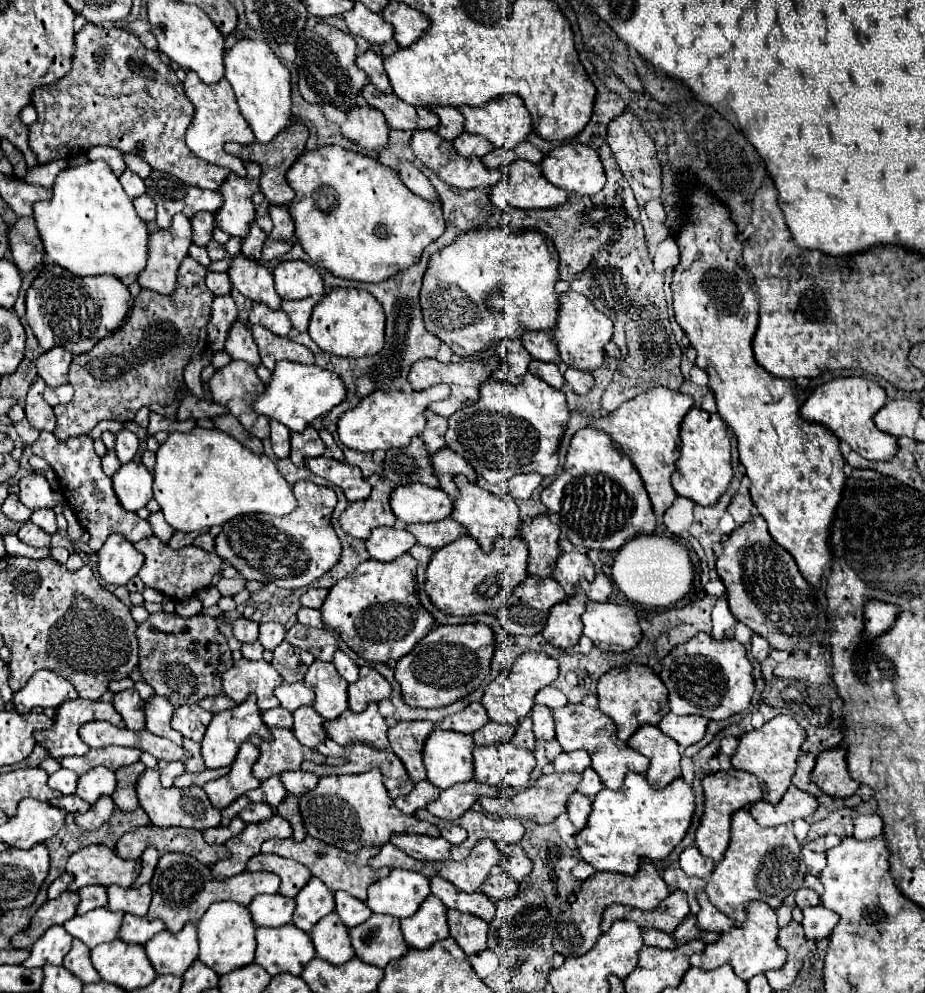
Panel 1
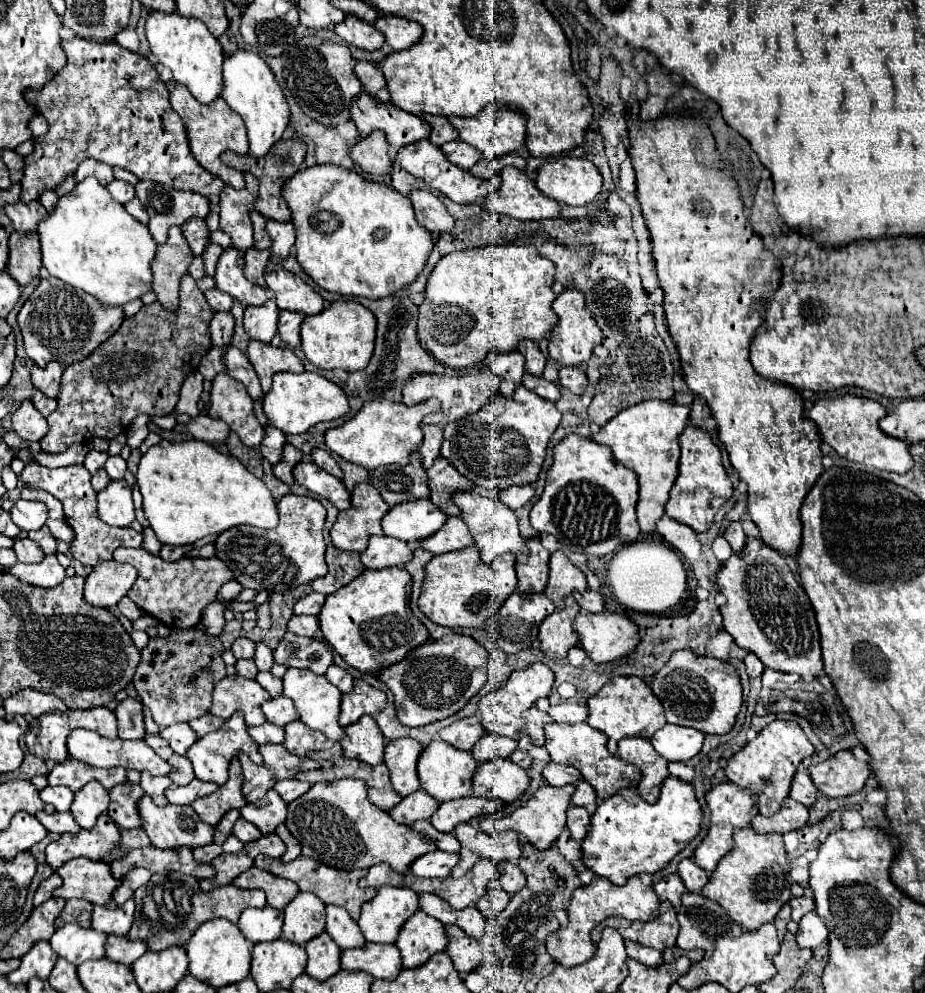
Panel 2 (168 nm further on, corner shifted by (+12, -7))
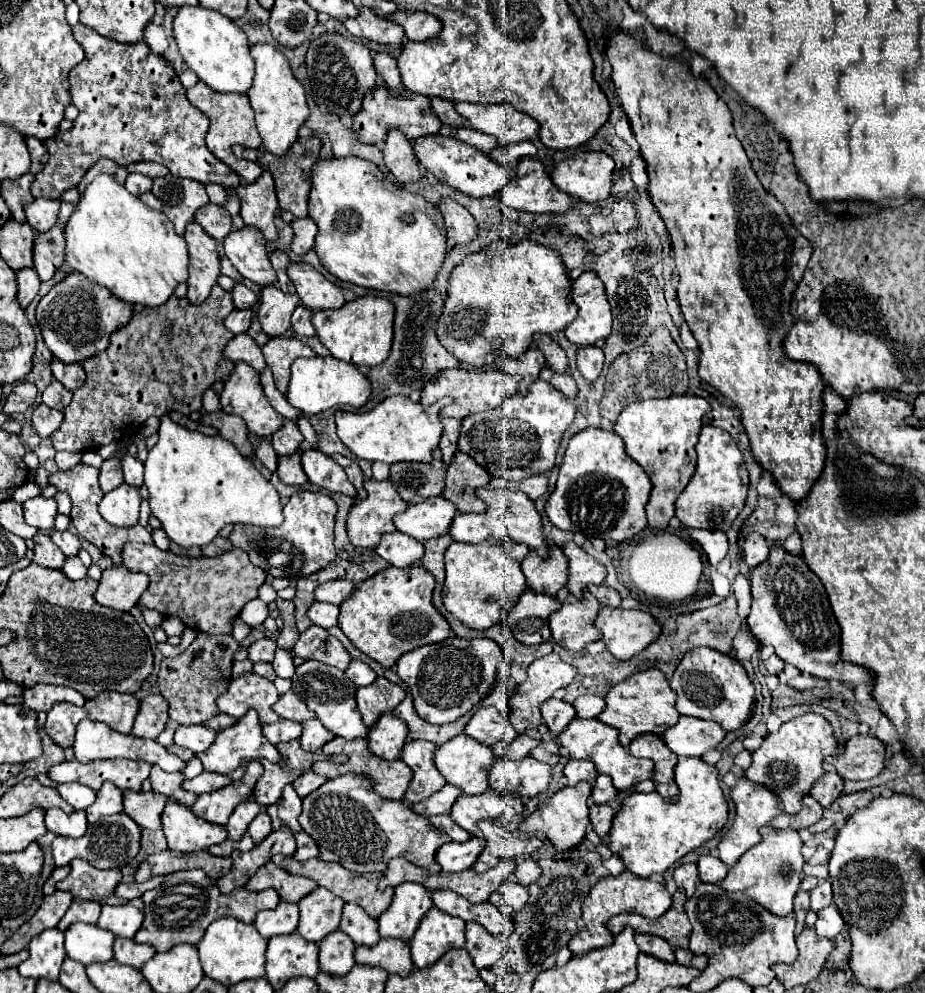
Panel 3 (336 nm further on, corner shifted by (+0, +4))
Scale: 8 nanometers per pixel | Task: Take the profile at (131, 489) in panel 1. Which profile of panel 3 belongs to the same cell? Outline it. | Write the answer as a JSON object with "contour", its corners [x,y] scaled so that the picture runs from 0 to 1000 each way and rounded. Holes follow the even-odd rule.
{"contour":[[[132,486],[112,498],[112,503],[106,509],[106,515],[117,527],[125,531],[141,531],[149,527],[151,507],[154,507],[151,492]]]}

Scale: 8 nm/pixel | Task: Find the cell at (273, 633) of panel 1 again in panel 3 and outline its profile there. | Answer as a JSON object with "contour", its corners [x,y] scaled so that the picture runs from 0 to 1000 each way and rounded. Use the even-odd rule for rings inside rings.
{"contour":[[[298,654],[298,660],[296,660],[296,676],[301,682],[316,682],[318,680],[318,668],[316,668],[316,658],[311,654]]]}

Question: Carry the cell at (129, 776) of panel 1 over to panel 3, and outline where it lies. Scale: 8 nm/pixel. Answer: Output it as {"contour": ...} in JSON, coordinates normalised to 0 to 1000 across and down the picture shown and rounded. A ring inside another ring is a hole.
{"contour":[[[134,797],[134,817],[156,835],[173,835],[179,803],[166,797]]]}

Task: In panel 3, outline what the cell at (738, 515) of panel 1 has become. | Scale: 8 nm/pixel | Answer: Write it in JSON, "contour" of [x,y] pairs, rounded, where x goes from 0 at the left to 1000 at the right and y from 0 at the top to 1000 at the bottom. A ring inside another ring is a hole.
{"contour":[[[809,537],[804,543],[804,555],[809,571],[817,571],[819,567],[826,567],[830,561],[830,547],[822,537]]]}

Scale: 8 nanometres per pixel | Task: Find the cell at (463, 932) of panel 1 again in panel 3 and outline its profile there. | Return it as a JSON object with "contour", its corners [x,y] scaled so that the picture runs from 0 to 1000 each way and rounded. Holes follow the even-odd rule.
{"contour":[[[515,927],[504,930],[502,956],[508,960],[508,964],[517,976],[532,974],[541,966],[541,962],[545,960],[545,952]]]}

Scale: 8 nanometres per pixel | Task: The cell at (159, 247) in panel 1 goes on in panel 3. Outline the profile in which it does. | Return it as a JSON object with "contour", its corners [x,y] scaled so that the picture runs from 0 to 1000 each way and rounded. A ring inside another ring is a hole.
{"contour":[[[210,223],[201,227],[199,243],[203,247],[203,259],[205,259],[201,299],[208,307],[216,307],[225,299],[229,287],[238,277],[236,253],[234,253],[236,245],[227,237],[223,237],[221,231],[214,229],[214,225]]]}

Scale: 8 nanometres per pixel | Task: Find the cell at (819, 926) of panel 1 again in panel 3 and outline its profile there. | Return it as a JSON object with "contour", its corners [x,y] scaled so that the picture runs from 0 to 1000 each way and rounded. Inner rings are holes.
{"contour":[[[899,909],[895,913],[891,913],[889,917],[884,917],[884,927],[882,927],[882,940],[884,944],[891,946],[902,946],[912,934],[912,927],[906,919],[906,913]]]}

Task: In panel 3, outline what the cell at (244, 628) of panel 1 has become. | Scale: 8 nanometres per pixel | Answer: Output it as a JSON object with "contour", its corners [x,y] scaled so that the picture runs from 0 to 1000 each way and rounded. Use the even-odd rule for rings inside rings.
{"contour":[[[283,641],[277,644],[270,652],[268,652],[268,664],[270,666],[294,666],[296,664],[296,654],[298,654],[298,646]]]}

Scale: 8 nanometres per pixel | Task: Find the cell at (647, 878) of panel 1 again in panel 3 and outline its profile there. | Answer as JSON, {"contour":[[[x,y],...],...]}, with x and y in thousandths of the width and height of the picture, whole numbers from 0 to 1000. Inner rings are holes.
{"contour":[[[679,877],[670,879],[668,883],[651,883],[636,899],[636,903],[631,905],[629,909],[629,925],[634,930],[634,934],[629,938],[625,938],[616,950],[614,950],[614,956],[621,960],[621,962],[627,962],[627,960],[636,960],[640,956],[646,956],[646,954],[655,954],[664,948],[662,940],[655,936],[655,930],[662,921],[668,921],[668,919],[675,919],[675,917],[683,917],[683,919],[690,919],[690,921],[696,921],[701,925],[711,925],[714,921],[718,921],[718,917],[722,917],[722,913],[726,911],[726,901],[722,899],[722,895],[718,893],[718,889],[707,889],[703,885],[694,885],[694,883],[688,883]]]}

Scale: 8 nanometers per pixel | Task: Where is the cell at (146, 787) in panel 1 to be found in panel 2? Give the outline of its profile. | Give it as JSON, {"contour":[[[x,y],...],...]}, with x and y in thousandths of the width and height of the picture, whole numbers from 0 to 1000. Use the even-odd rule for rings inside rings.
{"contour":[[[154,802],[151,808],[149,808],[149,816],[151,816],[151,822],[156,824],[156,838],[164,846],[164,852],[169,852],[173,856],[192,856],[192,854],[208,854],[210,856],[212,854],[210,856],[212,868],[227,870],[234,862],[238,862],[242,858],[259,858],[264,854],[264,850],[255,842],[249,842],[240,852],[229,850],[231,834],[225,832],[223,828],[218,828],[216,822],[208,816],[208,812],[188,812],[188,810],[182,810],[177,814],[173,814],[173,812],[169,812],[164,808],[164,804]]]}

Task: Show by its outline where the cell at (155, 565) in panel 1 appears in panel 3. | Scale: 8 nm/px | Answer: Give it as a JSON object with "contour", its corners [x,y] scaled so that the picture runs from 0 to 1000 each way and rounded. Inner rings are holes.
{"contour":[[[136,547],[132,563],[138,573],[154,575],[162,581],[162,589],[154,597],[149,611],[169,613],[177,621],[195,621],[201,631],[227,639],[249,637],[249,623],[253,623],[270,603],[277,603],[277,595],[288,581],[281,571],[270,567],[268,557],[262,553],[251,553],[234,561],[201,561],[175,555],[169,549]]]}

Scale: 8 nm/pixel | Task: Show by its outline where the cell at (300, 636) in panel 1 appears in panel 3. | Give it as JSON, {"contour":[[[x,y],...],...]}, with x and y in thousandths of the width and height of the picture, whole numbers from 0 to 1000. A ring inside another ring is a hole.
{"contour":[[[335,629],[329,637],[324,637],[324,644],[320,646],[316,660],[326,664],[342,664],[365,674],[374,674],[381,664],[372,650],[344,629]]]}

